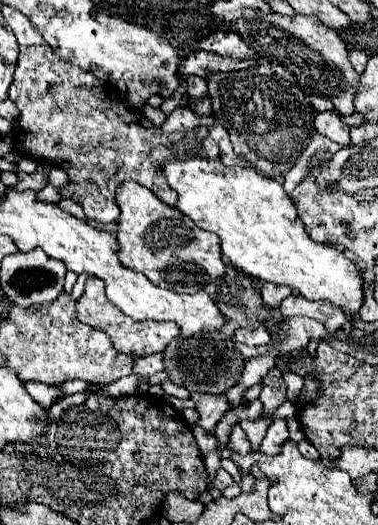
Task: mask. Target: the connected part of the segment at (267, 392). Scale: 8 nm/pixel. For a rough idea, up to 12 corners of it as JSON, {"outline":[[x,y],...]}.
{"outline":[[277,368],[263,378],[259,400],[271,416],[287,400],[287,386]]}

